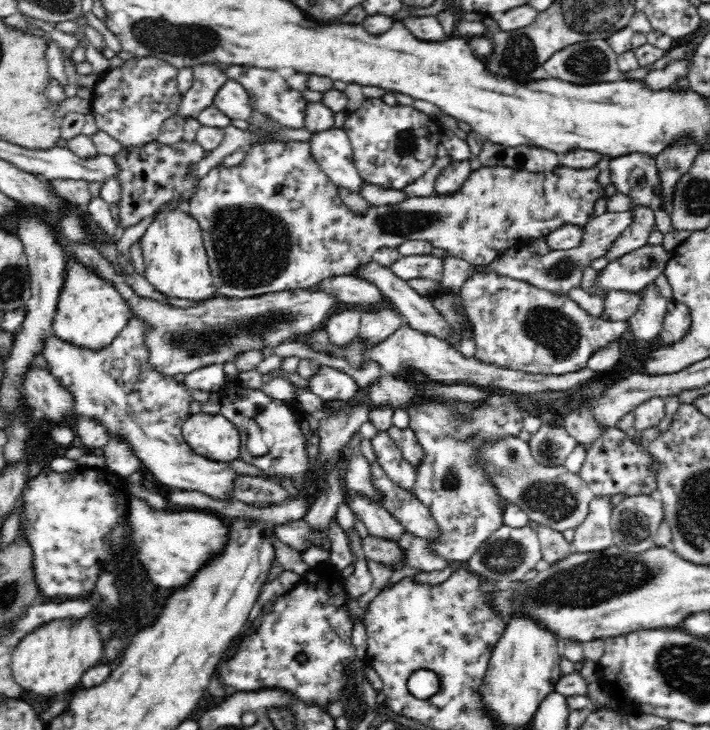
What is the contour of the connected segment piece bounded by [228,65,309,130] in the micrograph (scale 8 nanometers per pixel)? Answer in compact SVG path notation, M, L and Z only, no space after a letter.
M230 65L228 67L228 79L239 81L244 86L250 95L253 110L260 115L266 115L270 119L276 120L276 123L282 128L306 129L306 112L308 112L307 104L309 102L301 98L300 91L294 90L282 79L277 69Z

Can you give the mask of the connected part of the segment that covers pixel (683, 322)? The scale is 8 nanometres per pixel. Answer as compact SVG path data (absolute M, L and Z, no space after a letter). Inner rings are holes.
M672 298L669 300L664 316L663 330L660 334L664 345L671 345L680 342L688 334L691 328L691 314L686 305Z

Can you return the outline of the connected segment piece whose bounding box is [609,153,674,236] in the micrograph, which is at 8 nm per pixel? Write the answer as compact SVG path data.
M632 153L611 159L610 180L617 193L628 196L633 205L644 205L654 209L656 229L663 236L674 230L671 214L662 211L661 181L656 171L656 161L648 154Z

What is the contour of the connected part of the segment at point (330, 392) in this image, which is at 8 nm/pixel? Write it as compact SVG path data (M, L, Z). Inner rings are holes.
M326 365L308 379L308 389L324 401L350 401L358 388L350 375Z

